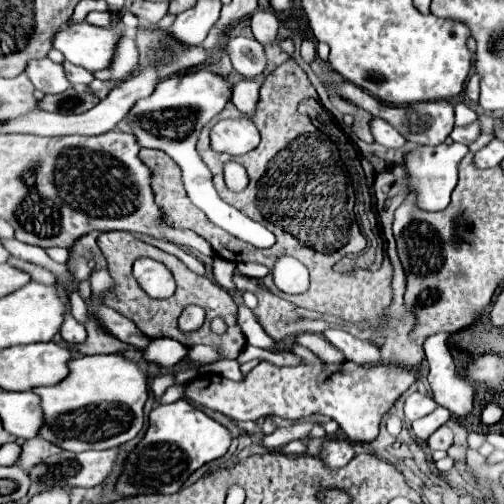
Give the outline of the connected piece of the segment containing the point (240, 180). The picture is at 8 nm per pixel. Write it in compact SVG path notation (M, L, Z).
M229 162L225 166L225 182L227 182L229 190L241 192L247 186L247 182L249 182L245 168L241 164L237 164L237 162Z

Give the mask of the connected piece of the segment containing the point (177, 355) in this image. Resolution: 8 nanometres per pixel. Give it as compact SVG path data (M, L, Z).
M155 338L145 350L145 360L159 366L175 366L179 360L187 356L189 348L173 338Z

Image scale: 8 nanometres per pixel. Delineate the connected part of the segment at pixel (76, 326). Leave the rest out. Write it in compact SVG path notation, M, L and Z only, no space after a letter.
M67 312L65 322L61 325L60 334L65 342L85 342L85 338L87 338L85 326L79 324L69 312Z

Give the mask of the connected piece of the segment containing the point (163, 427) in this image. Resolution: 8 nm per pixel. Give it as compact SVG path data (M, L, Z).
M186 399L173 404L159 404L149 414L149 430L131 452L125 472L117 480L117 492L125 496L139 494L175 494L183 482L203 464L221 458L231 446L231 432L192 406Z

